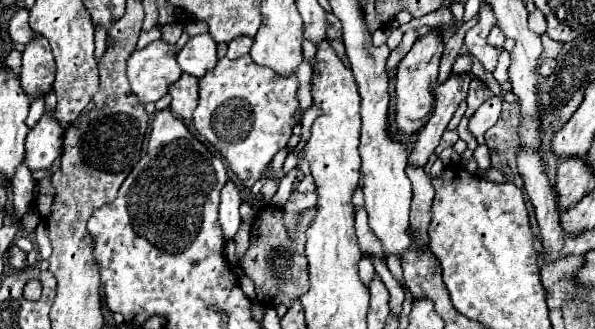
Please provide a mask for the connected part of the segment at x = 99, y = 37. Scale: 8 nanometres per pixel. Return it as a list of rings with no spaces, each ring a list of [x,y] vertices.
[[[102,27],[95,28],[95,33],[94,33],[95,51],[94,51],[94,55],[98,61],[103,56],[103,54],[106,50],[107,38],[108,38],[107,31],[104,28],[102,28]]]

